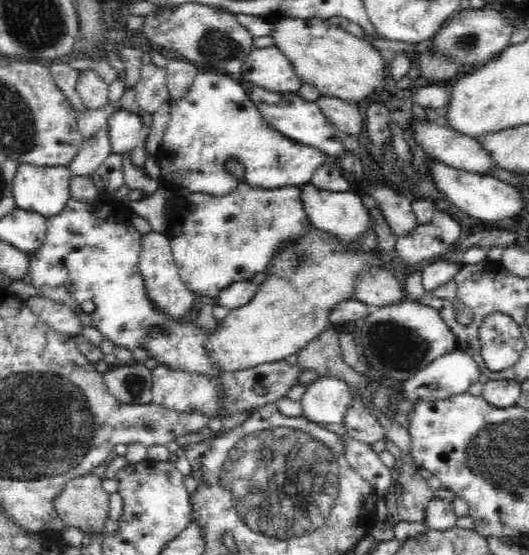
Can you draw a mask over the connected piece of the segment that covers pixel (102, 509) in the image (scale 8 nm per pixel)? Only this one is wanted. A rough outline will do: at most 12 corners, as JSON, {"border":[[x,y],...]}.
{"border":[[100,473],[68,480],[54,496],[56,516],[85,535],[108,520]]}

